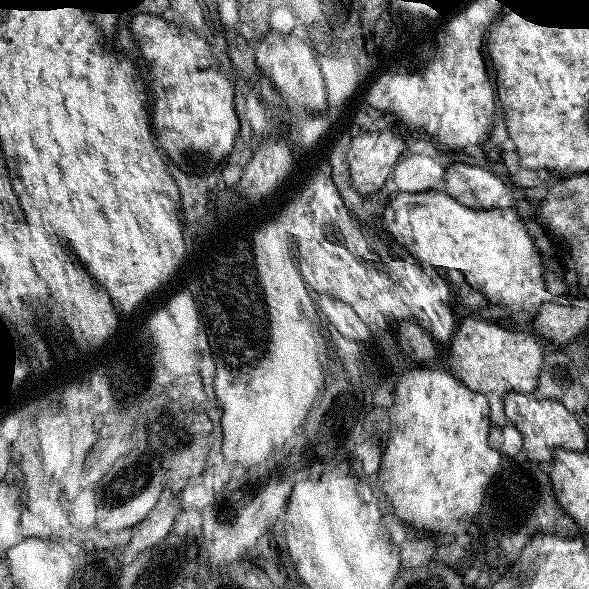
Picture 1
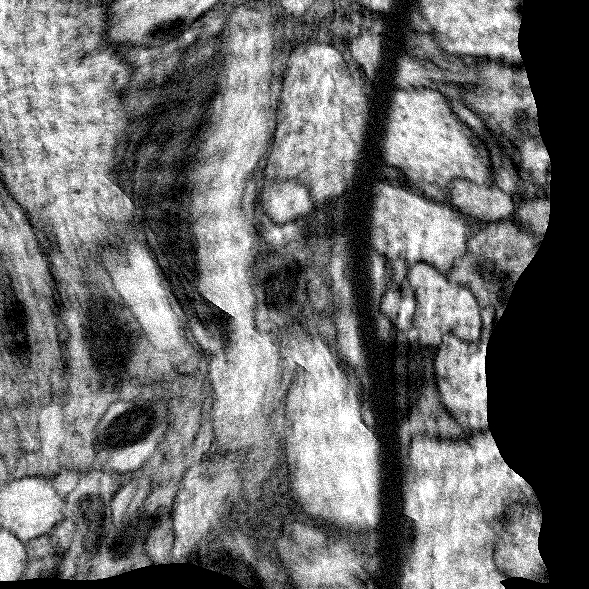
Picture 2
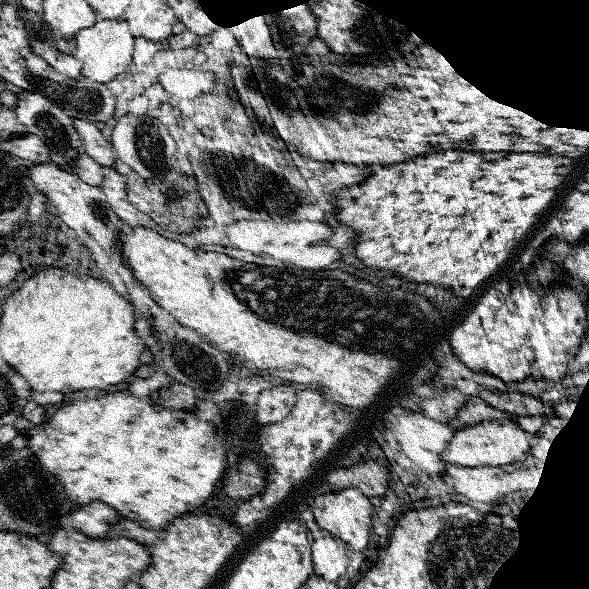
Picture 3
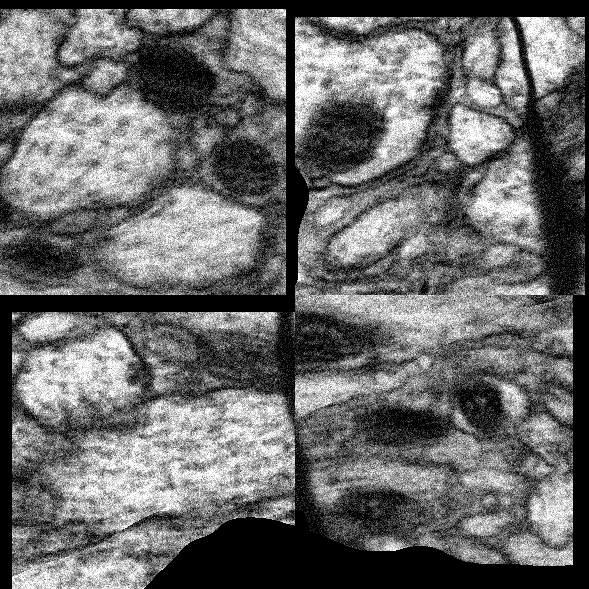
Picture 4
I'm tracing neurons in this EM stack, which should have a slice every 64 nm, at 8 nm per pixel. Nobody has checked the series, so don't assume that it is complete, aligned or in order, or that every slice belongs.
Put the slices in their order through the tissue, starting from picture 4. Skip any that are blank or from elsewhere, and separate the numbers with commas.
4, 2, 3, 1

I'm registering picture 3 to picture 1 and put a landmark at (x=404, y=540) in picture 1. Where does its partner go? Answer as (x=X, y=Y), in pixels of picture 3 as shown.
(x=52, y=400)

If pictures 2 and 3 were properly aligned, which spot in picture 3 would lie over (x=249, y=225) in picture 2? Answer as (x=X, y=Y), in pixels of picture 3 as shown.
(x=273, y=371)

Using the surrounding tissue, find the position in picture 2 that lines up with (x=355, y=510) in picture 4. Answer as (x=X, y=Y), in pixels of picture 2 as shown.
(x=8, y=319)

